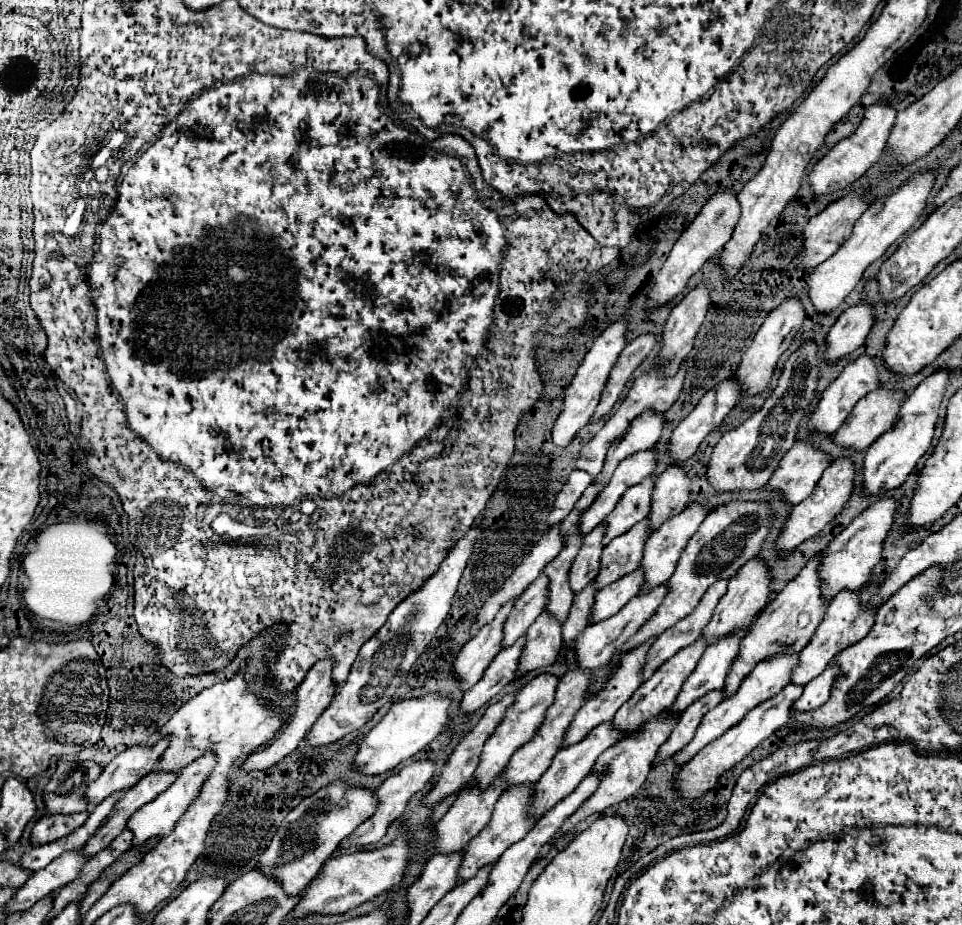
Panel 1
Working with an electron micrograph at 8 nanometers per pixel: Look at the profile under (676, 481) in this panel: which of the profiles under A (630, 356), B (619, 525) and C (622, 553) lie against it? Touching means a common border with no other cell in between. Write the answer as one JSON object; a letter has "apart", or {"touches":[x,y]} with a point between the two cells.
{"A":"apart","B":{"touches":[651,497]},"C":{"touches":[650,523]}}

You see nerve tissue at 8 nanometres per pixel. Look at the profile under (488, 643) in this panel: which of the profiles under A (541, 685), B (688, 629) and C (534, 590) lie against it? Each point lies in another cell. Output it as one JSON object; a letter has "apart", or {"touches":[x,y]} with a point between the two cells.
{"A":"apart","B":"apart","C":{"touches":[505,622]}}

